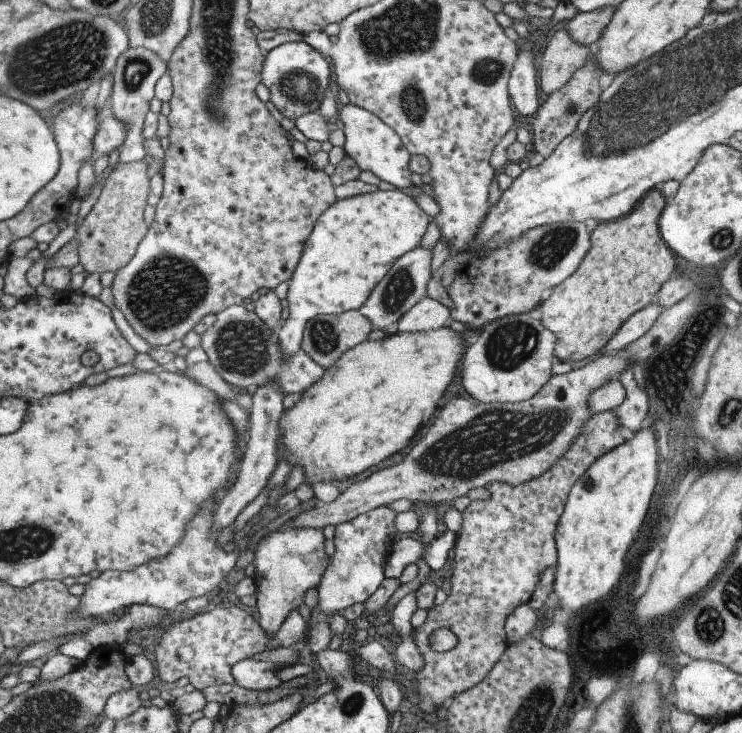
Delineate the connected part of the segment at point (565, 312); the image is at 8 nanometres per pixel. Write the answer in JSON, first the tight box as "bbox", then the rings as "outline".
{"bbox":[535,188,675,360],"outline":[[[655,188],[623,218],[597,224],[591,232],[591,248],[579,268],[559,286],[549,290],[537,306],[535,316],[555,334],[555,360],[589,360],[589,356],[613,338],[629,316],[655,300],[661,286],[675,272],[675,254],[659,236],[659,218],[665,204],[665,196]]]}

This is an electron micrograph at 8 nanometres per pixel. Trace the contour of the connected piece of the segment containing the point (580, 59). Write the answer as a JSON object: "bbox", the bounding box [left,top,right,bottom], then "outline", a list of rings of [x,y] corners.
{"bbox":[539,28,593,96],"outline":[[[565,28],[557,30],[541,54],[539,66],[541,90],[549,96],[561,86],[565,86],[571,74],[579,70],[589,60],[589,56],[593,56],[591,46],[577,44]]]}

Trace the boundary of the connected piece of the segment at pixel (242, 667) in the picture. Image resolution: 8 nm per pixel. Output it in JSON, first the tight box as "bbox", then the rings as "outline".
{"bbox":[233,658,281,692],"outline":[[[249,658],[249,660],[241,660],[233,668],[233,674],[237,678],[237,686],[243,686],[243,688],[255,690],[255,692],[267,692],[267,690],[279,688],[279,684],[281,684],[277,670],[279,670],[279,666],[273,662]]]}

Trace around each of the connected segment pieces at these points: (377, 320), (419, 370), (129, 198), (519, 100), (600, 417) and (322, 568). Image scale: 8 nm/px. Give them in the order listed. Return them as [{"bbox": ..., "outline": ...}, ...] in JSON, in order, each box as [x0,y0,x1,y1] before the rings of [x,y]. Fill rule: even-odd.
[{"bbox":[361,246,435,330],"outline":[[[417,246],[415,250],[407,252],[395,266],[393,270],[389,270],[389,274],[385,276],[385,280],[377,286],[377,290],[373,292],[371,300],[361,308],[361,312],[375,324],[375,330],[385,330],[387,326],[399,322],[405,312],[419,302],[425,296],[425,286],[429,282],[429,278],[435,272],[431,270],[431,250]]]},{"bbox":[279,326,463,488],"outline":[[[449,326],[419,334],[397,332],[385,340],[363,342],[361,346],[349,350],[325,372],[321,382],[303,392],[291,410],[285,410],[279,430],[279,458],[291,462],[293,466],[301,466],[307,476],[303,484],[313,488],[319,482],[349,480],[359,476],[403,450],[415,436],[417,428],[427,420],[433,420],[435,406],[445,392],[445,386],[449,384],[459,360],[461,342],[457,336],[463,334],[457,334]]]},{"bbox":[75,162,149,274],"outline":[[[119,162],[117,170],[105,180],[101,196],[93,210],[85,216],[83,224],[77,228],[75,240],[81,240],[81,264],[87,268],[87,274],[107,274],[119,272],[129,266],[141,248],[141,242],[149,234],[145,222],[145,206],[149,196],[149,166],[145,162],[123,164]]]},{"bbox":[507,40,541,116],"outline":[[[525,40],[519,44],[519,56],[515,60],[511,78],[507,82],[511,104],[521,116],[535,116],[541,106],[537,102],[537,82],[535,82],[535,70],[533,70],[531,46],[533,44]]]},{"bbox":[409,412,625,712],"outline":[[[601,412],[591,414],[587,424],[583,426],[583,432],[579,438],[571,444],[567,454],[551,466],[545,474],[541,474],[537,480],[531,480],[521,486],[509,486],[501,482],[487,484],[485,490],[489,492],[489,498],[485,502],[473,500],[467,504],[467,508],[461,512],[461,530],[455,534],[455,546],[453,546],[453,576],[449,578],[449,594],[439,604],[433,606],[425,622],[413,630],[413,642],[417,646],[417,652],[423,658],[423,666],[417,672],[409,672],[409,684],[417,686],[417,706],[421,712],[441,712],[445,704],[455,698],[457,694],[471,690],[483,678],[489,674],[493,664],[501,658],[501,654],[507,648],[507,636],[505,636],[505,618],[521,604],[527,604],[535,592],[535,586],[541,578],[541,574],[547,568],[557,566],[557,546],[555,546],[555,526],[561,518],[561,512],[565,508],[567,496],[571,486],[583,476],[583,472],[605,452],[625,442],[617,434],[617,416],[615,412]],[[437,628],[447,628],[457,636],[455,648],[449,652],[431,652],[429,648],[429,636]]]},{"bbox":[255,528,331,636],"outline":[[[279,528],[273,534],[267,534],[259,542],[259,552],[255,558],[255,586],[257,586],[257,608],[261,614],[261,626],[275,636],[277,630],[297,612],[305,594],[311,588],[321,590],[323,578],[331,566],[331,558],[325,552],[325,534],[317,528]]]}]

